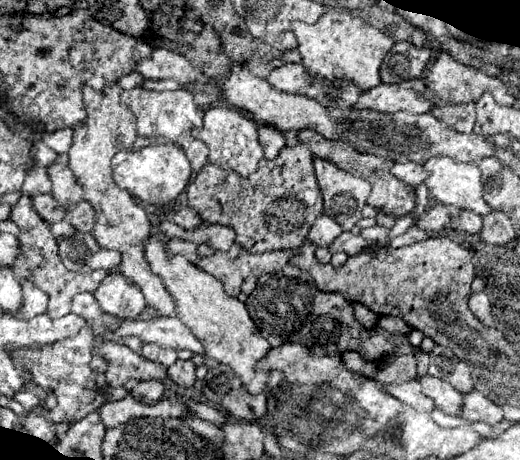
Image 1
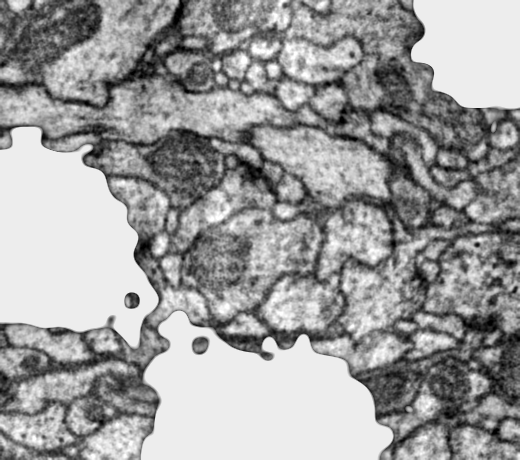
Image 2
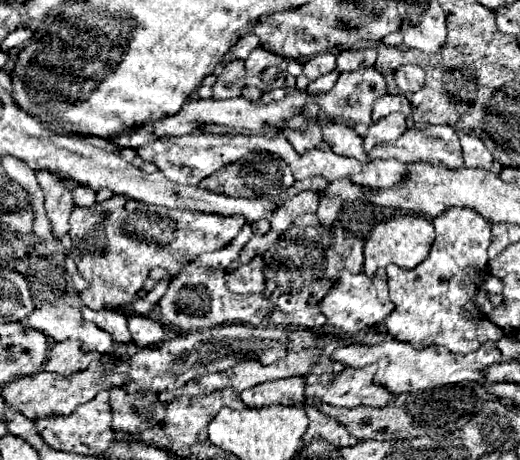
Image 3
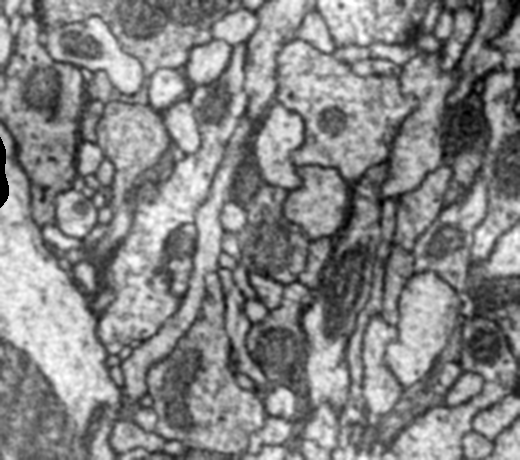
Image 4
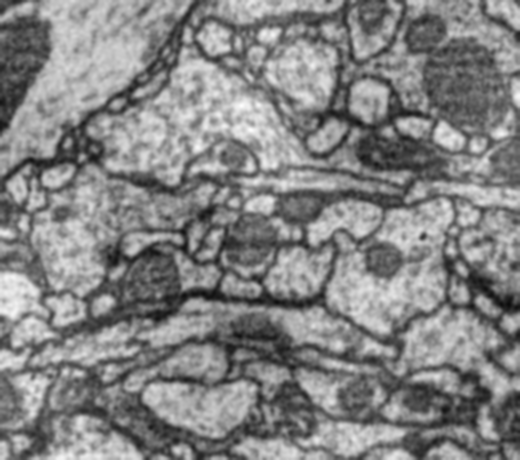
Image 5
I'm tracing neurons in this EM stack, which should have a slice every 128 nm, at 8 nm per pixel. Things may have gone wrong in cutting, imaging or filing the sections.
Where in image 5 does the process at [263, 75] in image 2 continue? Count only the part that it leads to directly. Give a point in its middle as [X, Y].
[255, 57]

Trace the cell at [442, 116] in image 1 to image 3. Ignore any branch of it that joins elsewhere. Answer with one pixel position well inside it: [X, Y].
[134, 413]

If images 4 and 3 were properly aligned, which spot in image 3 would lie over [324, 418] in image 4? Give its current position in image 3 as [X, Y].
[141, 367]

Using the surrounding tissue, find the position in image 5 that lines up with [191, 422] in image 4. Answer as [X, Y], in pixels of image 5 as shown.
[53, 236]

